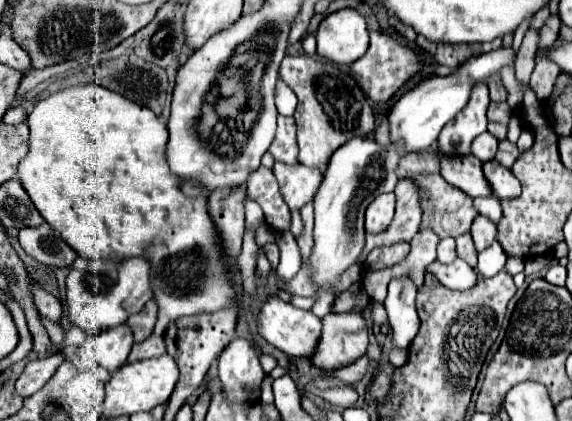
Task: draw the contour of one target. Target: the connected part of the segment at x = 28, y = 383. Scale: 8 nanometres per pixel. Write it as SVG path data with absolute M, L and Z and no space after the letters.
M58 352L58 354L54 354L54 356L28 362L26 368L24 368L24 372L22 372L20 378L16 380L16 392L18 392L22 398L32 396L34 392L38 392L38 390L52 378L52 374L56 372L56 368L58 368L64 360L66 360L66 356L64 356L62 352Z

